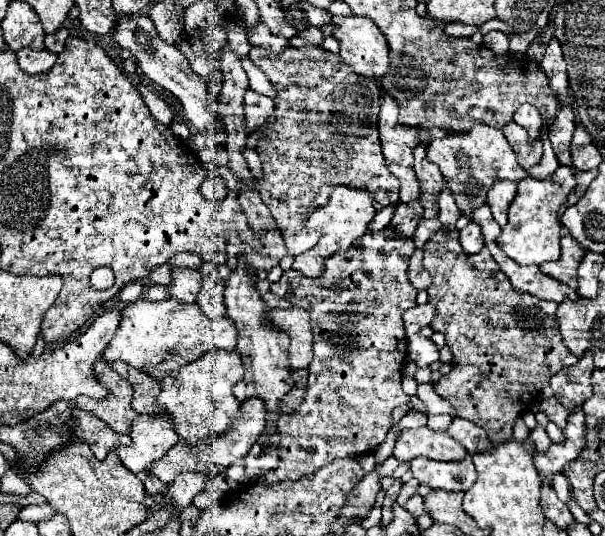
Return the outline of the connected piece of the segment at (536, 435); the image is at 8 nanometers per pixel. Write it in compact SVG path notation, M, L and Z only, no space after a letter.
M538 425L536 429L530 431L530 439L534 441L534 445L536 445L536 449L538 449L540 453L548 451L548 447L552 445L552 441L550 441L550 437L548 437L548 433L546 433L546 429L544 429L542 425Z

